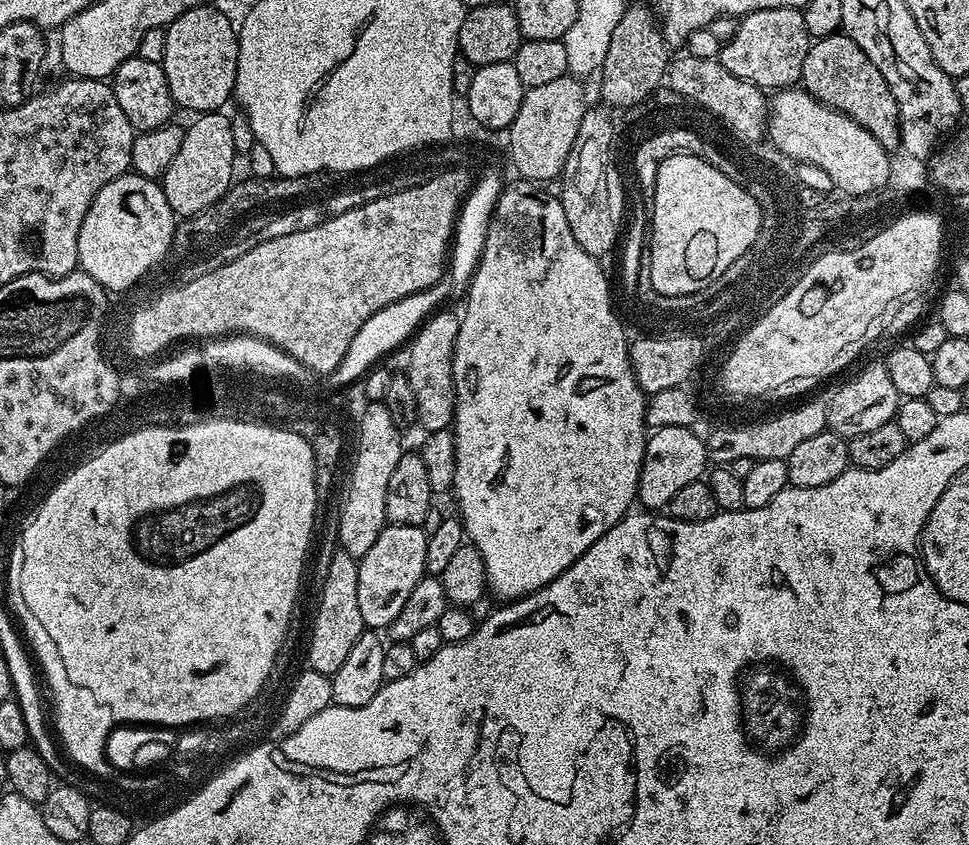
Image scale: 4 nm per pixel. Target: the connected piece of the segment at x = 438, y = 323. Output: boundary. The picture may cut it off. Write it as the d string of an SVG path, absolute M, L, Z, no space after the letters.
M440 310L429 316L416 329L407 345L408 385L414 392L415 419L424 423L425 433L445 431L452 423L452 413L456 411L456 391L452 385L452 355L460 329L460 316L457 313L444 311Z

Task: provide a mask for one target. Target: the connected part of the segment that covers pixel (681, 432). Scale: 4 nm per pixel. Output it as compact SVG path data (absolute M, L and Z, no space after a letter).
M662 426L645 439L644 465L640 471L640 481L636 491L639 503L645 509L667 509L670 498L674 498L678 490L699 481L705 475L710 461L704 442L703 435L699 436L696 430L682 426Z

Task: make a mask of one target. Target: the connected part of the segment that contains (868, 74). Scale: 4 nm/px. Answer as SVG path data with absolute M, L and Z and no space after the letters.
M843 34L813 39L806 62L802 62L800 84L805 92L826 106L846 114L858 122L858 126L874 134L882 147L889 150L900 148L898 102L894 94L890 94L890 86L886 78L882 78L882 70L878 70L878 66L866 58L866 50L862 50L858 42Z

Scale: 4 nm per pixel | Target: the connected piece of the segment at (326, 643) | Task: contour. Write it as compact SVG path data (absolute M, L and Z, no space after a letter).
M336 550L330 558L329 569L322 577L320 605L312 620L312 637L308 640L308 660L311 671L333 673L346 662L346 654L354 642L365 632L362 613L358 610L358 560L357 557Z

